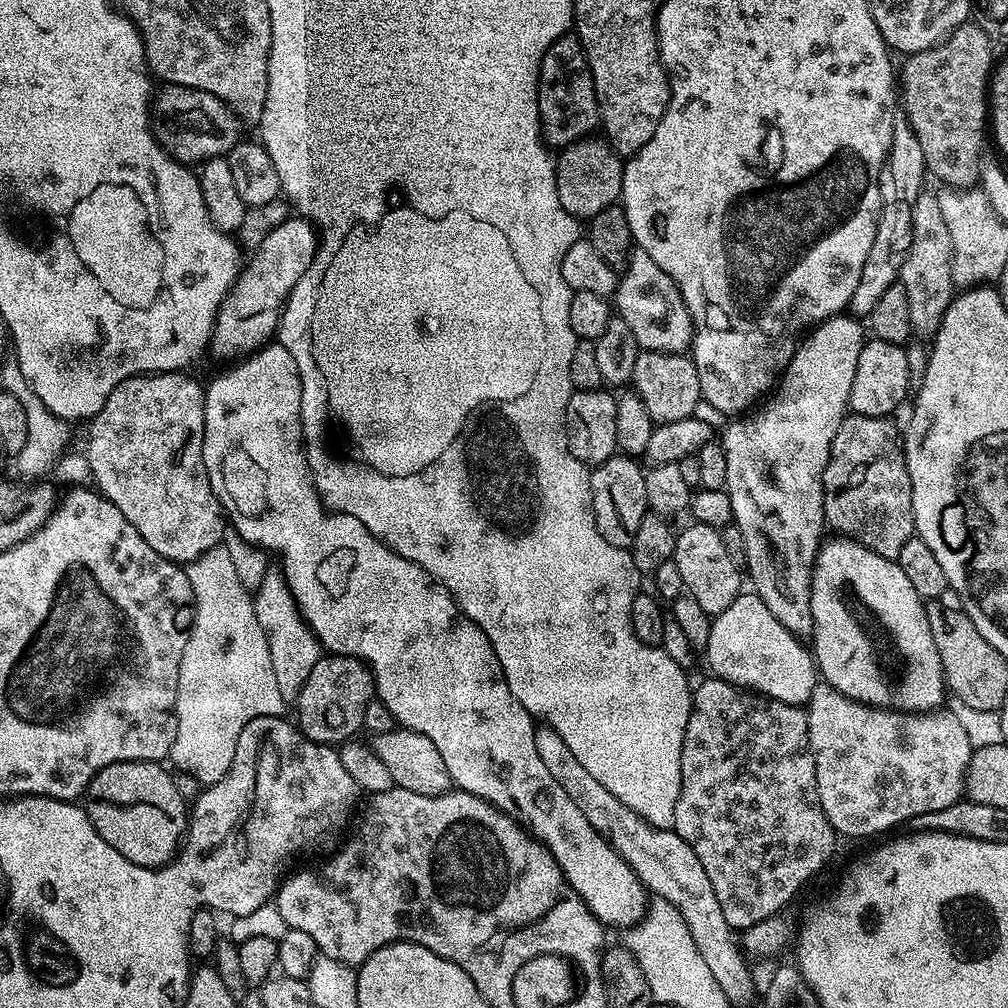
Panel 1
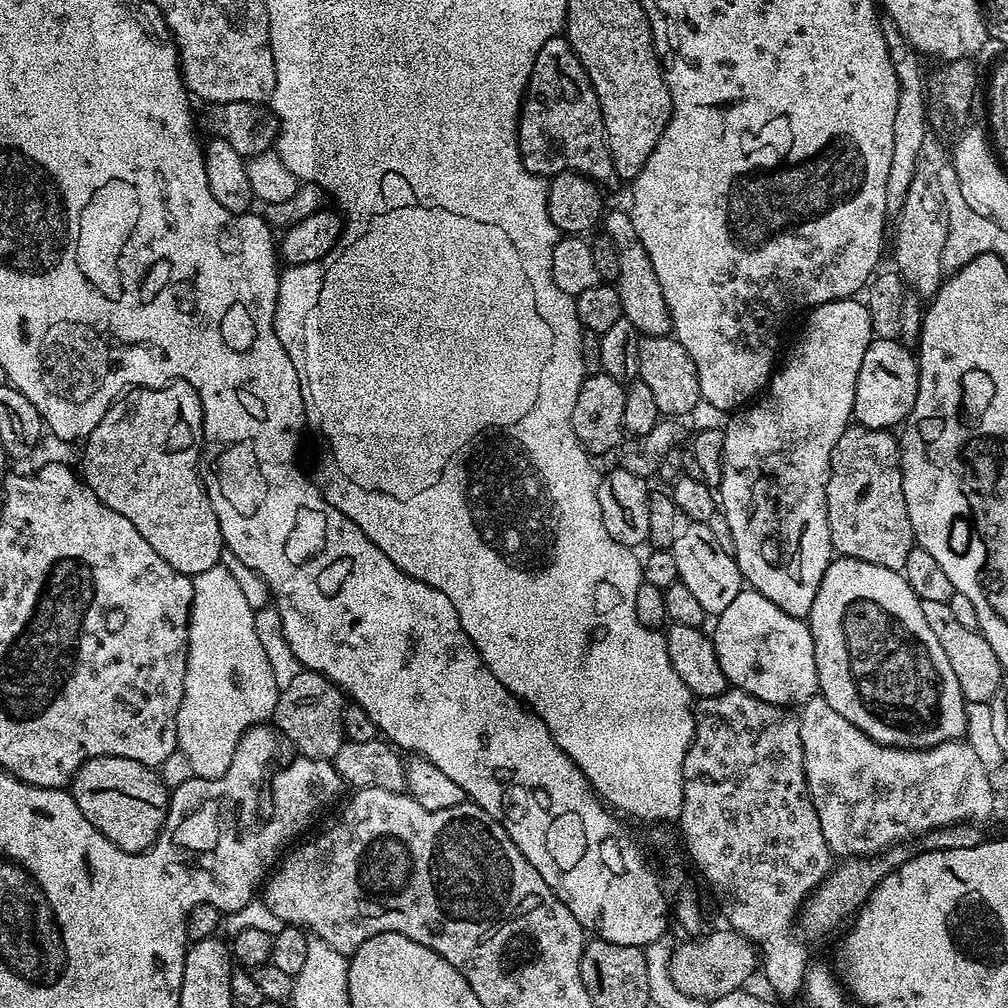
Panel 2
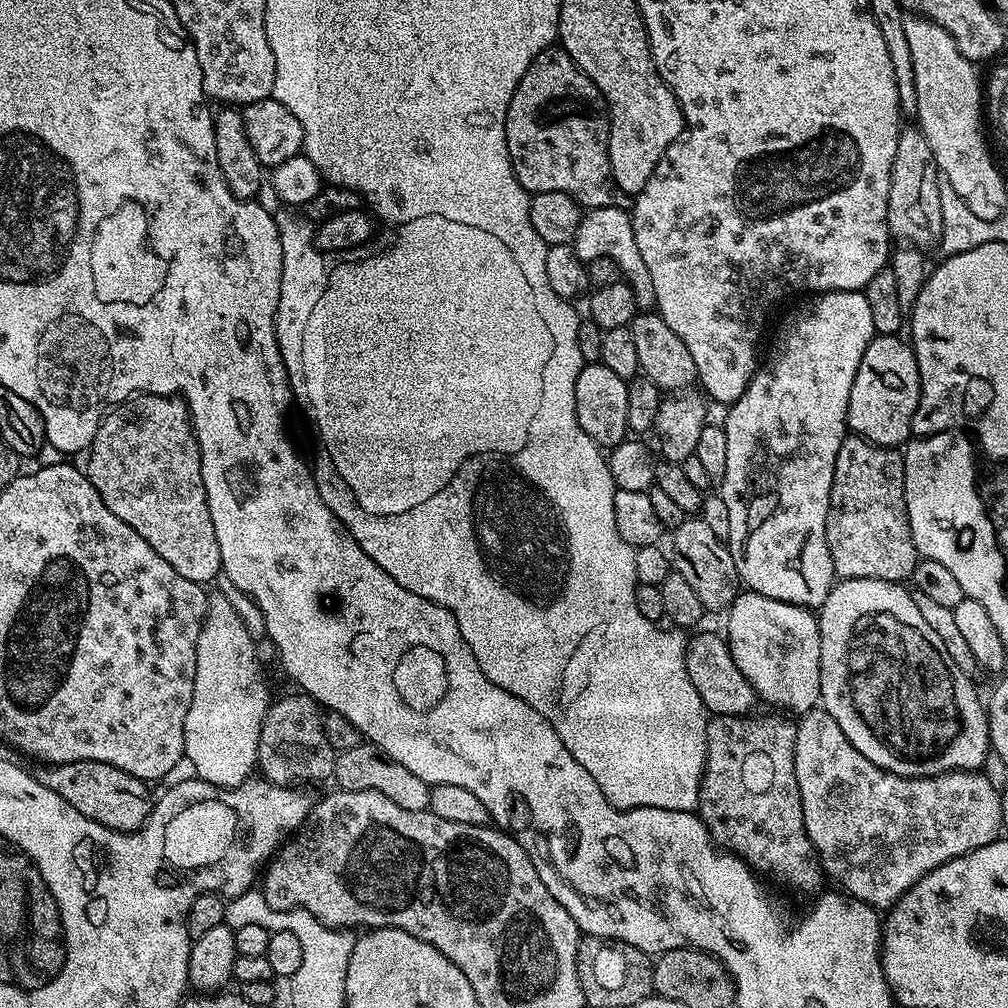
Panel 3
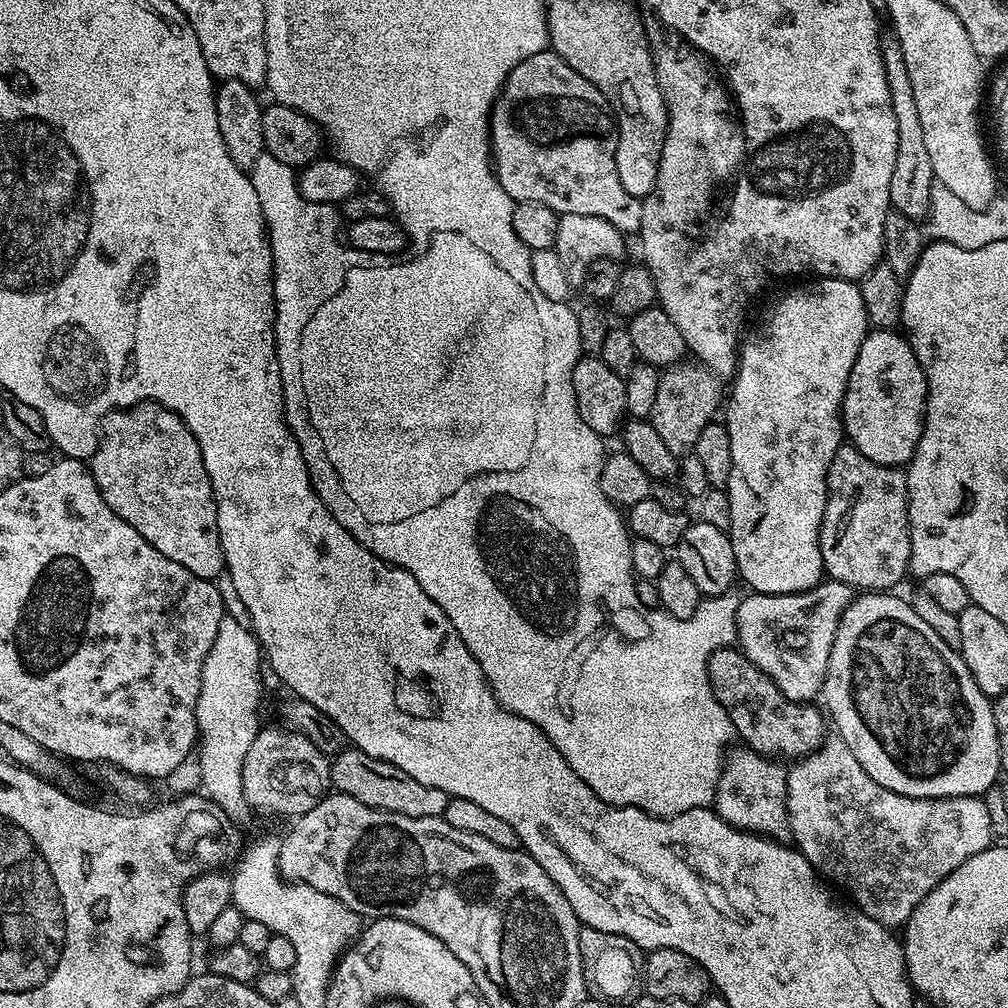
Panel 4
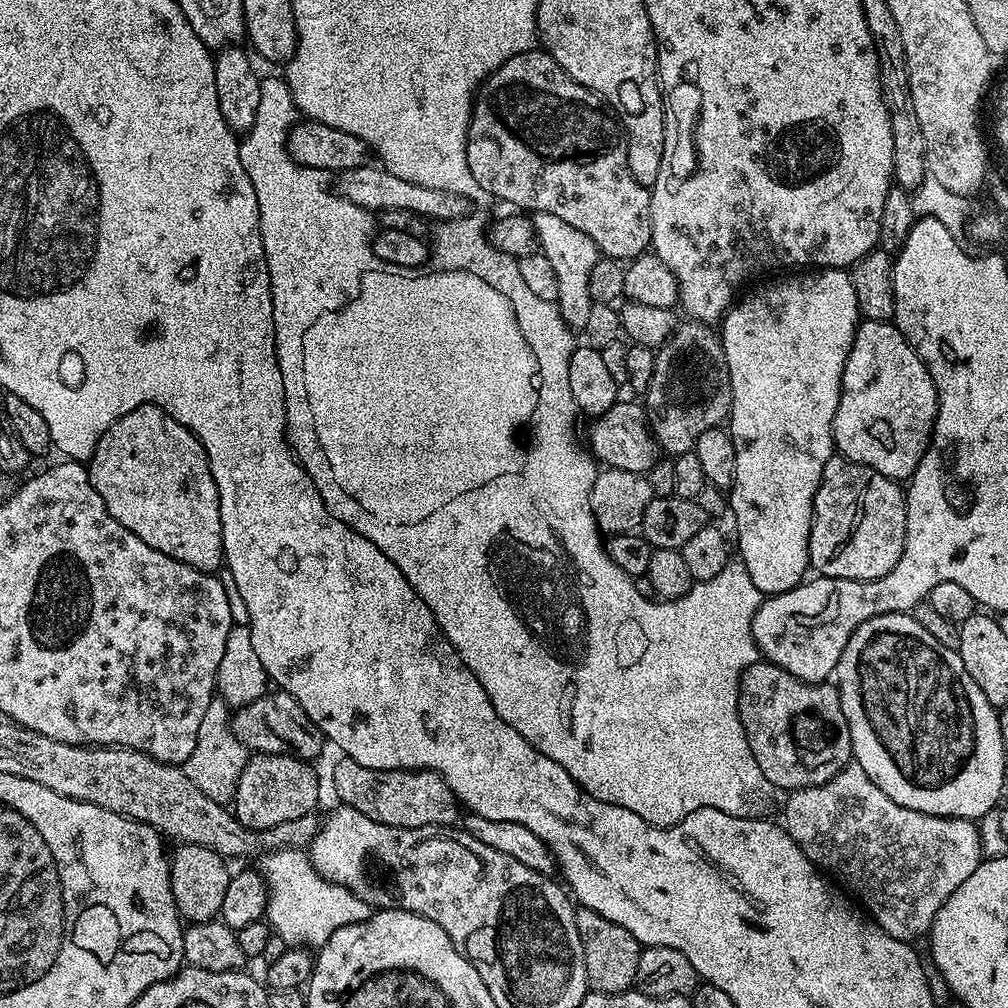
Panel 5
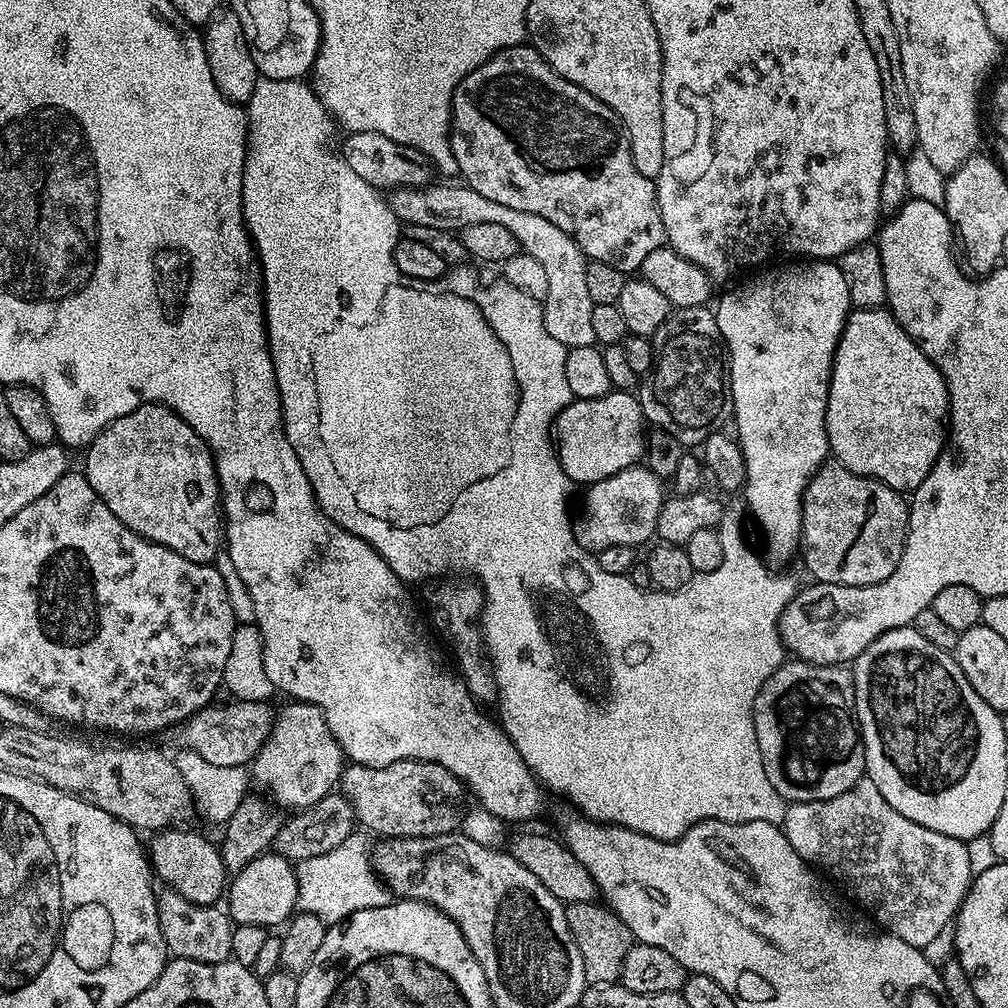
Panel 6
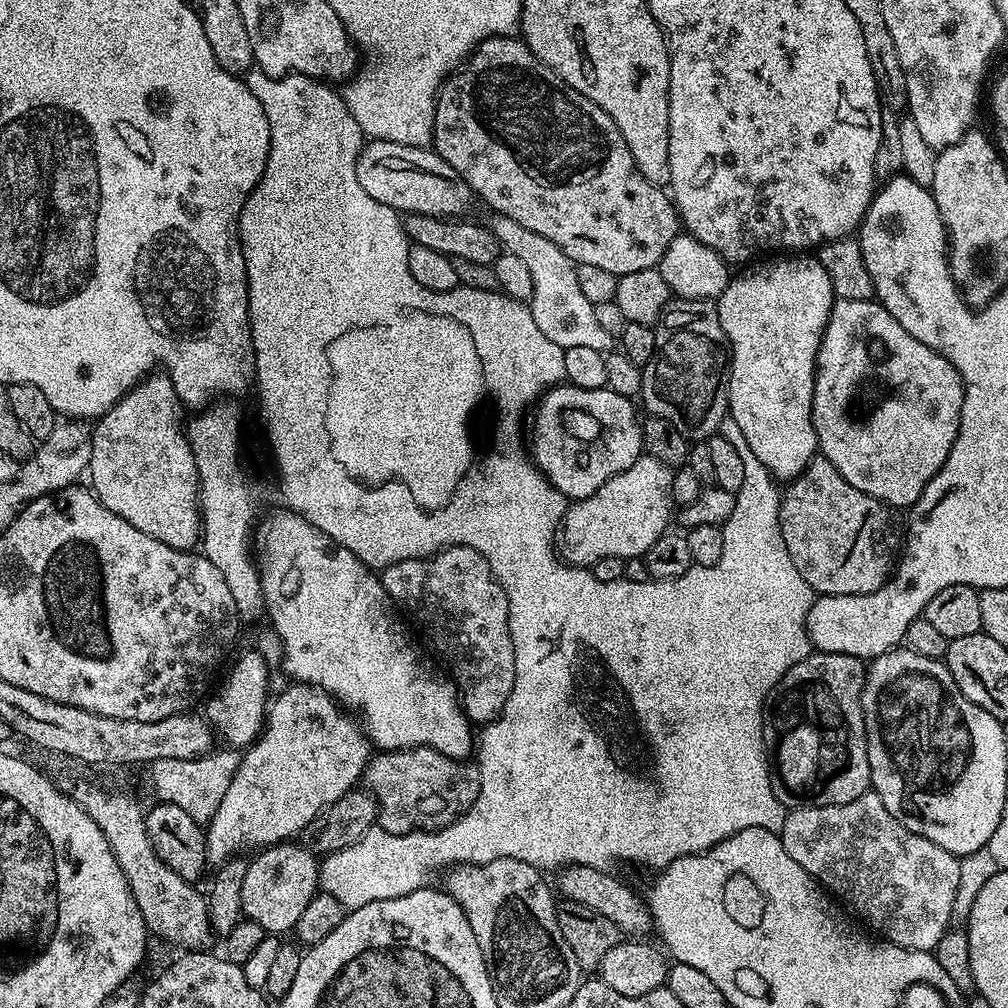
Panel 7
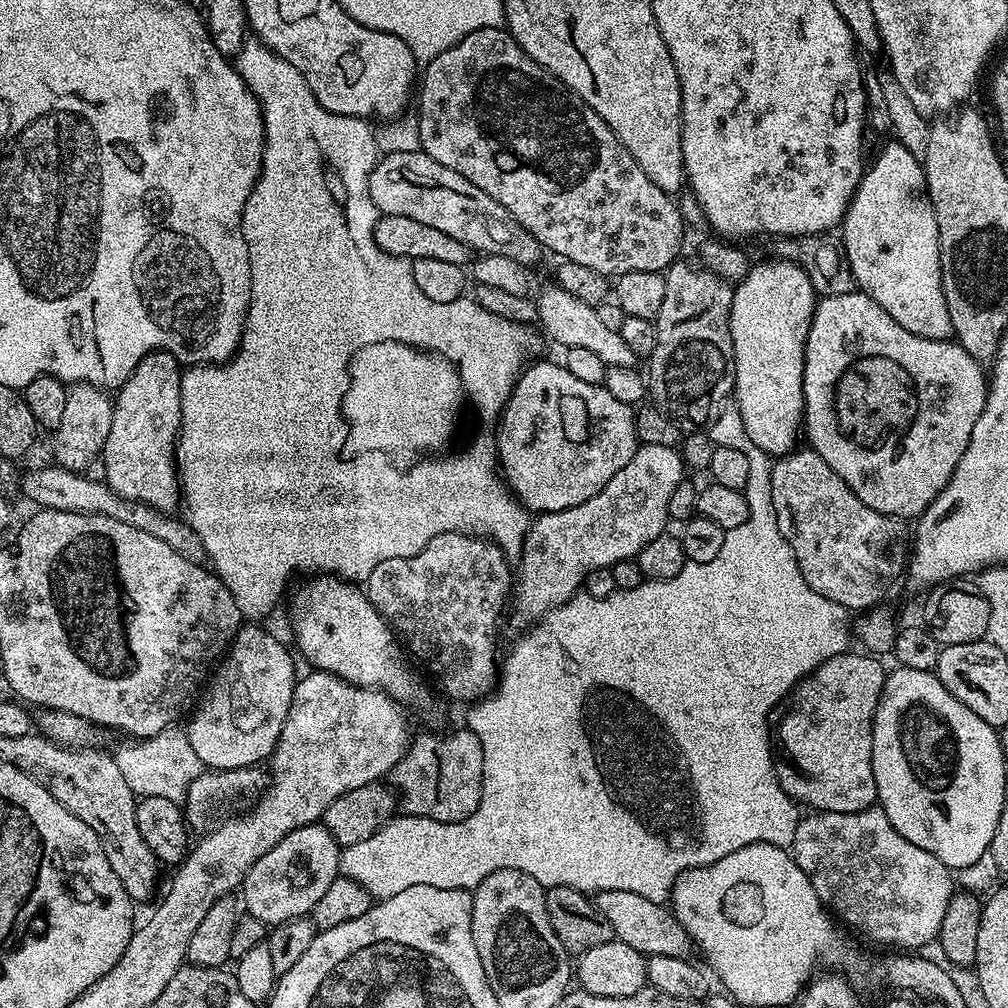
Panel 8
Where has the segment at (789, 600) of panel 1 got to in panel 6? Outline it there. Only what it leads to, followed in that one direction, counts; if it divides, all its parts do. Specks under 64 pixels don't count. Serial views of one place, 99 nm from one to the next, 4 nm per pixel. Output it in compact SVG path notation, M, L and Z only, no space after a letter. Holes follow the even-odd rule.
M809 260L803 262L788 262L781 268L765 267L761 276L732 288L717 304L714 304L718 330L722 334L725 344L728 346L728 366L732 382L732 411L736 429L734 435L740 442L740 449L746 458L746 482L742 489L742 500L746 505L746 512L749 517L756 519L760 532L764 535L763 555L767 563L772 566L784 566L792 555L797 555L800 548L800 523L802 522L802 506L804 505L804 491L808 485L808 479L815 474L821 464L829 459L830 449L828 447L828 435L826 434L826 402L828 401L828 387L832 377L832 363L836 347L840 341L840 335L844 324L848 321L849 312L853 311L850 290L846 286L846 278L842 274L839 263L830 260Z

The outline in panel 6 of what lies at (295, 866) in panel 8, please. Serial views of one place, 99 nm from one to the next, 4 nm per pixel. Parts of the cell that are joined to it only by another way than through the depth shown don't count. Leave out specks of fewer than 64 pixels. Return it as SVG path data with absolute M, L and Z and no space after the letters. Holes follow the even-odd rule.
M275 854L255 856L231 877L226 888L226 911L233 925L262 926L269 930L275 924L283 925L297 909L298 882L293 861Z

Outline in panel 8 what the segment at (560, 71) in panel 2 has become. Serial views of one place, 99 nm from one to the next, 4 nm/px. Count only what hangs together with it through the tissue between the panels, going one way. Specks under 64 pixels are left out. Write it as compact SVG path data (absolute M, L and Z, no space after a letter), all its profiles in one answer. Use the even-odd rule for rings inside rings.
M503 27L474 30L474 34L466 34L462 42L450 46L450 50L442 50L442 54L438 54L423 65L418 88L419 86L420 116L418 115L416 125L420 131L422 151L430 158L434 158L434 162L442 162L442 166L450 166L450 170L455 170L456 173L462 174L462 178L474 182L474 186L490 194L494 202L506 206L508 213L516 219L516 223L530 234L534 234L541 249L548 251L549 248L550 251L557 252L560 258L578 262L578 266L590 266L590 270L598 270L609 278L630 274L634 270L664 272L671 264L676 263L681 255L680 247L684 244L684 231L686 231L677 201L669 193L654 186L650 178L646 178L642 166L638 166L638 162L629 154L626 146L622 146L622 142L610 130L610 126L606 126L606 122L602 122L602 118L594 114L590 105L582 102L582 98L578 98L578 94L570 91L561 80L551 76L542 66L538 66L538 62L527 56L522 46L518 46L515 38Z

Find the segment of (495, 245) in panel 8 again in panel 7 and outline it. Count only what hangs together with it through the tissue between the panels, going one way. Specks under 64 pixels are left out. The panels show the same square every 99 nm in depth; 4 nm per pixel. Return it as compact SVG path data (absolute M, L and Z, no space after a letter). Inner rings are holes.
M369 139L356 157L356 180L362 182L362 190L366 190L370 198L401 214L460 218L474 201L472 187L460 177L458 170L428 146L415 148Z

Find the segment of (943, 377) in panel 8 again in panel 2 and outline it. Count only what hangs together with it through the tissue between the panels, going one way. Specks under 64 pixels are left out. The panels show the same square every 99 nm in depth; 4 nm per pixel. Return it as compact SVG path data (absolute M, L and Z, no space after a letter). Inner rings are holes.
M873 339L872 345L862 357L862 367L858 370L858 382L854 386L852 415L855 423L861 424L863 428L882 428L885 430L895 429L895 424L896 427L903 425L914 406L914 398L918 394L919 377L920 366L917 357L905 349L899 340Z

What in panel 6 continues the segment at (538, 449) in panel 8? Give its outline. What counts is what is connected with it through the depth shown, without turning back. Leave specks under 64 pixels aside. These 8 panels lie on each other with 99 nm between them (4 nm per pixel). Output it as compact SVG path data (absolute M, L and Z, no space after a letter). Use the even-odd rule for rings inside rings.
M607 392L602 398L573 399L554 421L554 447L562 470L573 485L591 486L618 474L618 470L637 467L646 443L646 421L639 399L632 392Z

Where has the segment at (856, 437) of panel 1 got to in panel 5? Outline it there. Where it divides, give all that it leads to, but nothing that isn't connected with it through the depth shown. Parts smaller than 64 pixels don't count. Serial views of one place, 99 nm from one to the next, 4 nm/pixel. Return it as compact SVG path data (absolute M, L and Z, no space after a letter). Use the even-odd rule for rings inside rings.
M833 454L826 462L826 470L822 470L812 507L812 529L808 539L811 571L816 576L847 580L877 580L890 574L890 570L898 566L898 558L902 558L906 542L907 505L905 489L897 481L886 478L886 474L878 474L878 470L870 466L862 466L844 456Z

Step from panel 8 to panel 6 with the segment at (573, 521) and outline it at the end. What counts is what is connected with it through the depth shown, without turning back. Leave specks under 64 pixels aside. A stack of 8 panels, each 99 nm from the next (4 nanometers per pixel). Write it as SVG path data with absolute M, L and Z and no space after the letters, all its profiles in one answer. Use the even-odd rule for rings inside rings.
M647 466L618 470L618 474L602 478L602 482L585 491L588 493L584 496L580 516L578 512L574 520L576 541L593 554L606 550L606 546L636 548L640 544L647 545L656 536L658 510L662 510L666 499L664 488L665 485Z

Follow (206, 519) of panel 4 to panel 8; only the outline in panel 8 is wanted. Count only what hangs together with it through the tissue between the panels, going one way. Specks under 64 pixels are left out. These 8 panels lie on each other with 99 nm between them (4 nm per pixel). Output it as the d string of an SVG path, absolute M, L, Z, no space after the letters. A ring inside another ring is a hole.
M151 352L138 362L130 378L121 384L114 396L113 421L106 437L102 453L103 479L122 498L135 504L145 504L159 512L169 514L177 511L181 503L180 478L176 475L176 437L180 433L182 418L182 386L180 377L182 365L169 352Z

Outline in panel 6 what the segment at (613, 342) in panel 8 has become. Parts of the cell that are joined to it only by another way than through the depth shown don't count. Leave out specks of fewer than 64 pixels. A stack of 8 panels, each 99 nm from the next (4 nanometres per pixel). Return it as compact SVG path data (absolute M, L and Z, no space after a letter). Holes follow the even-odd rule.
M463 182L436 183L429 183L427 187L391 189L392 212L400 219L401 225L430 226L434 230L459 234L466 226L478 226L478 222L495 222L497 226L510 230L510 234L518 238L524 253L536 259L546 270L546 278L550 278L550 287L546 289L546 298L542 302L546 334L562 342L567 349L596 344L594 326L590 326L593 302L586 287L589 261L574 238L570 238L566 230L558 230L554 222L538 218L538 214L526 214L522 210L513 210L511 206L490 202L490 198L478 194L478 190L469 188Z

